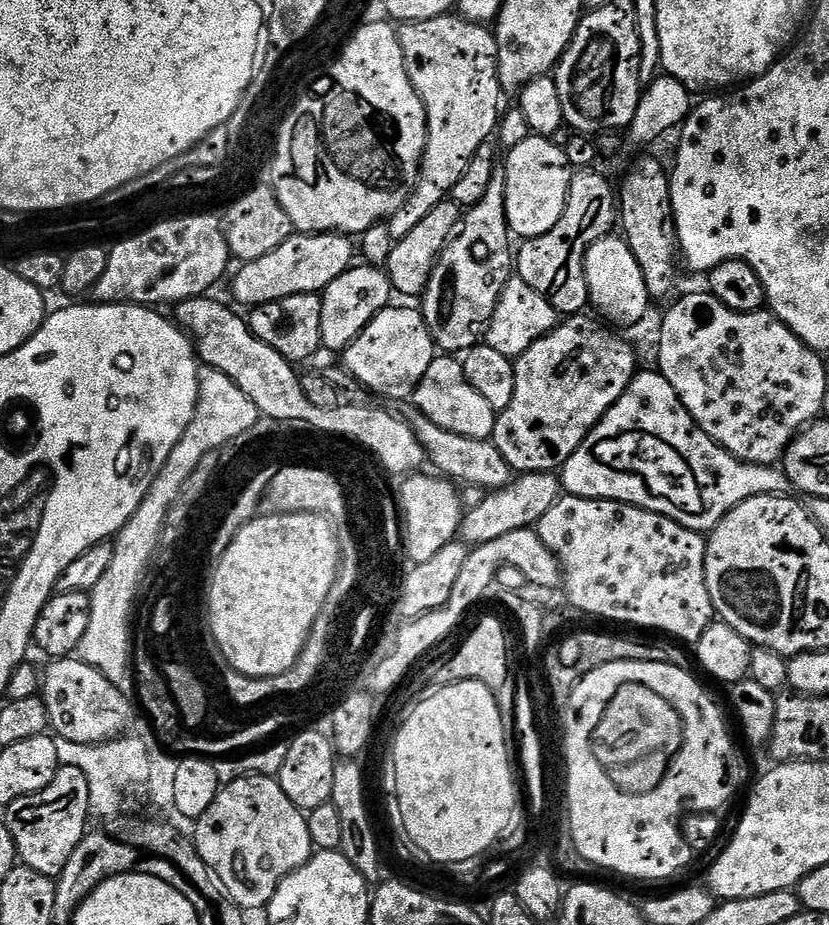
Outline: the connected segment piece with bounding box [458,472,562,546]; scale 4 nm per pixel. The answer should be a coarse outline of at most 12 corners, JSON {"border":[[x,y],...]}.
{"border":[[529,472],[467,509],[459,539],[494,542],[558,503],[556,472]]}

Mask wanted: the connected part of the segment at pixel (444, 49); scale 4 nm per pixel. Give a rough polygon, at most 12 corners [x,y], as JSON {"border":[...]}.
{"border":[[401,23],[428,115],[420,183],[390,218],[406,238],[449,199],[502,115],[491,27]]}

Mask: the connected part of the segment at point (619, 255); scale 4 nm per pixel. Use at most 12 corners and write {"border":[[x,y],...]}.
{"border":[[623,235],[594,242],[584,269],[591,307],[625,330],[650,305]]}

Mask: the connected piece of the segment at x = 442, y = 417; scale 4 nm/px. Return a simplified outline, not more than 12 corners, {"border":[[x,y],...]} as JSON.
{"border":[[436,355],[410,400],[442,430],[492,438],[498,413],[455,355]]}

